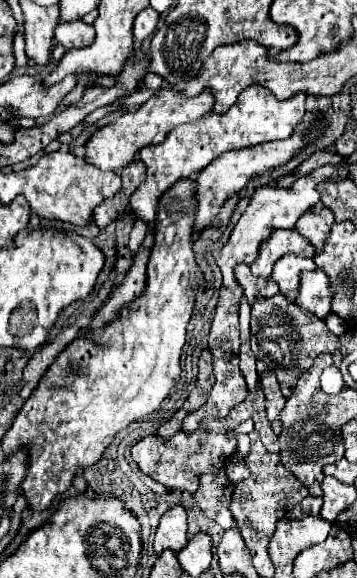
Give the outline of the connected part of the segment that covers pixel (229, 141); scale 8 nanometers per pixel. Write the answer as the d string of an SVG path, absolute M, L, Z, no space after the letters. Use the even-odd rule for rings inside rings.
M250 85L246 91L242 91L242 95L238 95L238 101L230 107L228 113L224 115L206 113L202 119L194 123L174 127L164 143L148 145L140 151L140 159L146 165L148 177L138 187L138 191L130 197L130 215L144 223L154 223L158 199L178 179L196 175L224 151L246 149L260 143L290 137L304 119L304 101L306 101L304 93L280 101L262 85Z

